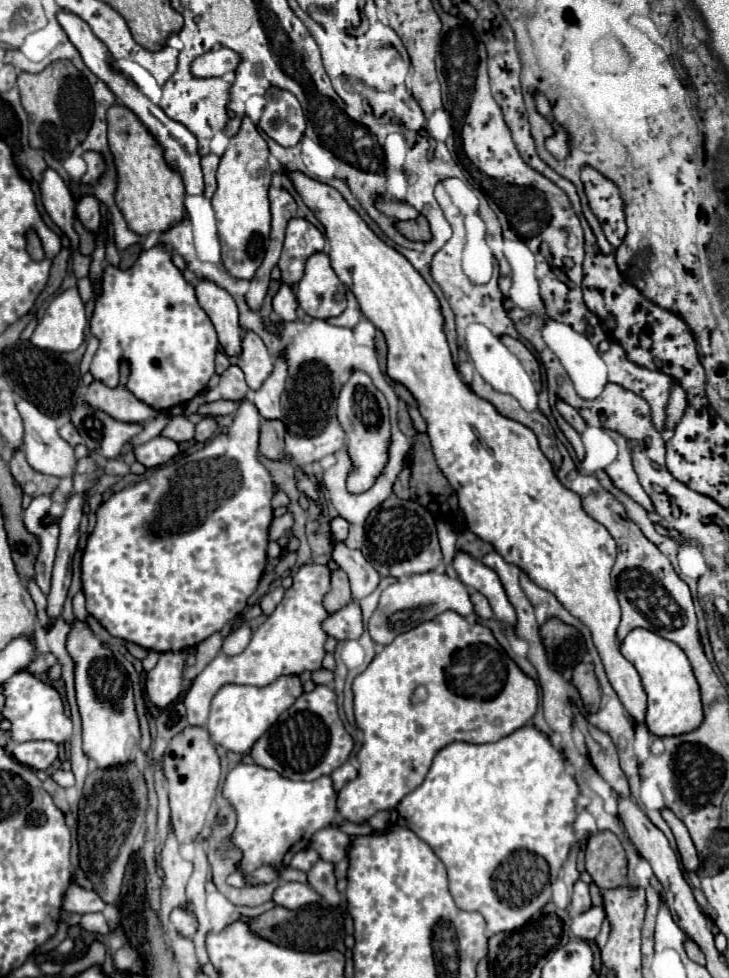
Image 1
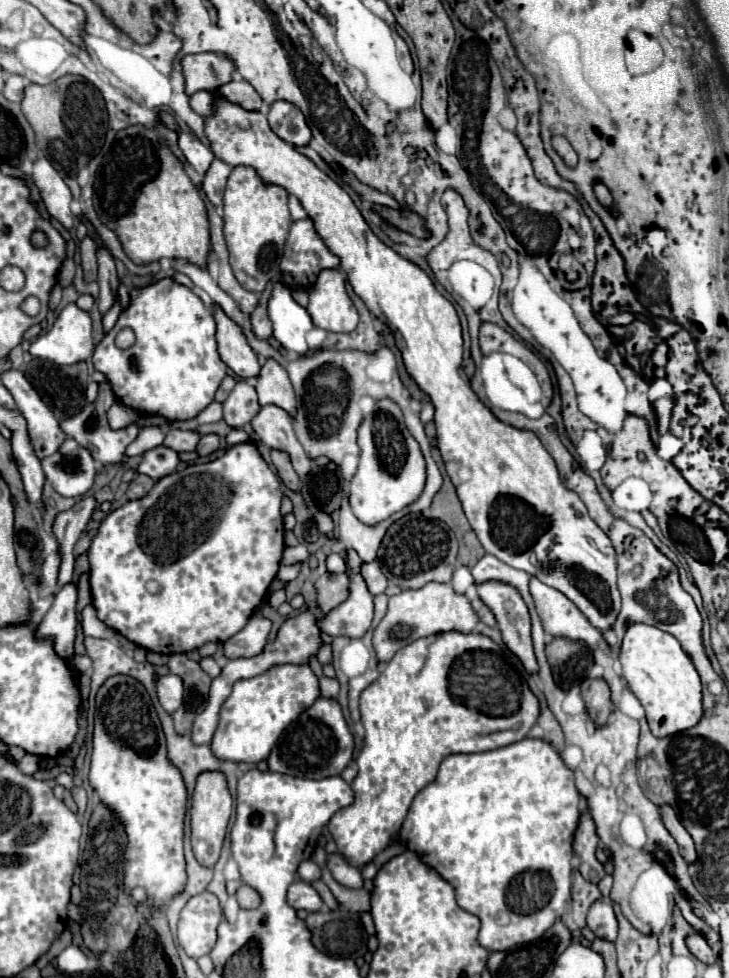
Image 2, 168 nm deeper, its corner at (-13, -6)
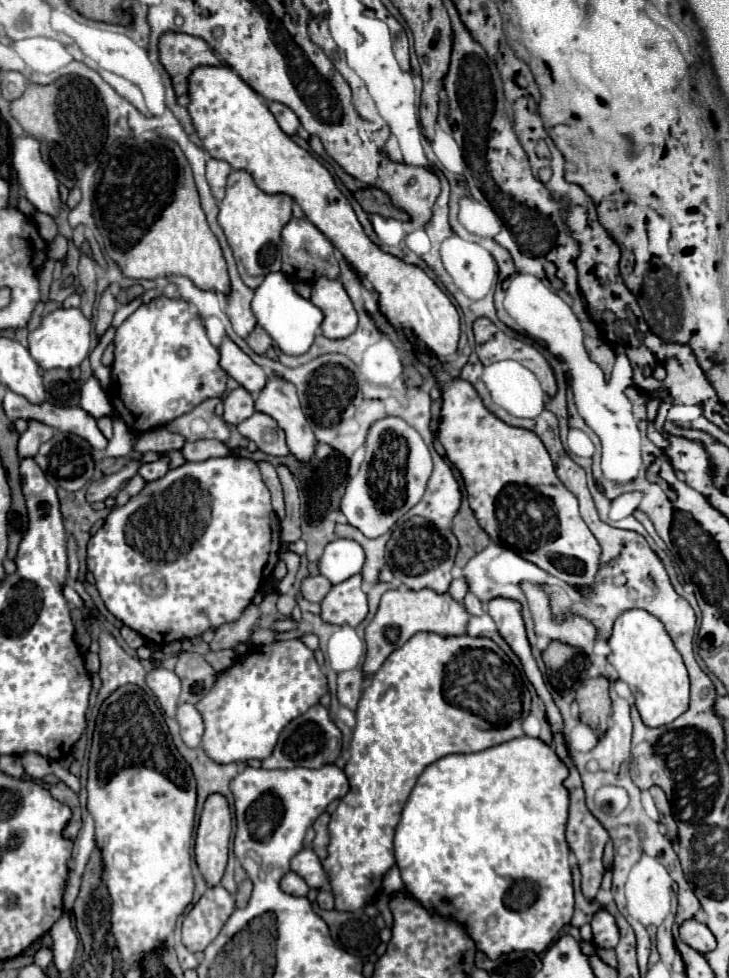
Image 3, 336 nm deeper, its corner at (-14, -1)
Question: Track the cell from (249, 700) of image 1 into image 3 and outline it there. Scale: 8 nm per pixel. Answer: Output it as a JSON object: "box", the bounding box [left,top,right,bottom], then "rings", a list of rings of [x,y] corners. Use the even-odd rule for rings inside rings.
{"box":[197,641,327,763],"rings":[[[275,641],[271,645],[257,647],[255,651],[239,657],[227,671],[223,671],[209,695],[197,703],[197,709],[205,719],[205,735],[201,747],[215,763],[265,759],[271,755],[283,727],[305,713],[311,705],[319,703],[325,693],[327,677],[321,673],[313,651],[307,649],[301,641]]]}

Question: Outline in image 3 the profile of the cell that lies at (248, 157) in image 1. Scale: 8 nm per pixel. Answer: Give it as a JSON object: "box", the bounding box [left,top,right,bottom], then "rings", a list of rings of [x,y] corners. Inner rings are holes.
{"box":[219,171,293,289],"rings":[[[233,171],[227,179],[227,193],[219,209],[219,225],[233,249],[243,283],[257,289],[263,277],[281,269],[281,229],[291,219],[293,199],[283,193],[263,193],[247,171]]]}

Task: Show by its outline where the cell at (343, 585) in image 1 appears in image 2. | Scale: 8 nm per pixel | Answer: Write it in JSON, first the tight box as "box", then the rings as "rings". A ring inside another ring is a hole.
{"box":[314,572,346,612],"rings":[[[326,572],[314,582],[316,588],[316,606],[326,612],[338,606],[342,598],[346,598],[346,574],[330,574]]]}

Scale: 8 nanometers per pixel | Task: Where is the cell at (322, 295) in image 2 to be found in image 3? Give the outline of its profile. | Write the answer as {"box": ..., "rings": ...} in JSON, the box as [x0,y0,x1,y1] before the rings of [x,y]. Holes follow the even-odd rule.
{"box":[311,277,357,339],"rings":[[[319,277],[311,289],[311,303],[323,311],[321,331],[325,337],[343,339],[357,329],[357,313],[339,279]]]}

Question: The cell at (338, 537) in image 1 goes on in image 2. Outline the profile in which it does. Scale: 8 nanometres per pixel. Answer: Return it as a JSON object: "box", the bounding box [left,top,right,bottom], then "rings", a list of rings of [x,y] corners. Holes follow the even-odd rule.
{"box":[318,550,372,638],"rings":[[[354,550],[348,552],[348,598],[318,618],[318,628],[330,636],[362,638],[372,624],[372,594],[360,574],[362,560]]]}

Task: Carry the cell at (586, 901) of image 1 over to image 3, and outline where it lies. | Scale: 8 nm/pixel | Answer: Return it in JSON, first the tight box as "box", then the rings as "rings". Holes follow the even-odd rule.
{"box":[591,909,619,947],"rings":[[[599,909],[591,921],[593,943],[599,947],[615,947],[619,941],[619,929],[613,915],[607,909]]]}

